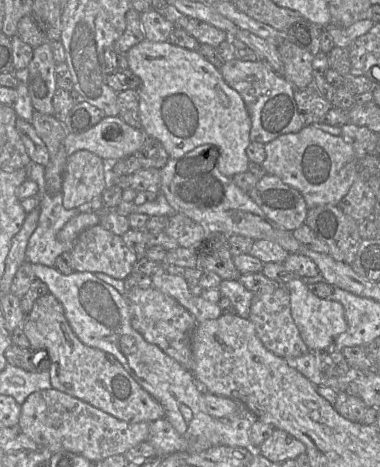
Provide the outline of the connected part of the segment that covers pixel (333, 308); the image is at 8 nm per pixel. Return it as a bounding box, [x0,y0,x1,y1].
[286,277,347,353]

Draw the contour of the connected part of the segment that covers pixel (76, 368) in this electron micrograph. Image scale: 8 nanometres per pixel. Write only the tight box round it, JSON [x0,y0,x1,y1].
[21,293,164,423]

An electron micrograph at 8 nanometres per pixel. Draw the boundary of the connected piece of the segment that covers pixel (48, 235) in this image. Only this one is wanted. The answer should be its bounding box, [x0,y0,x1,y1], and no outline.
[26,162,85,267]

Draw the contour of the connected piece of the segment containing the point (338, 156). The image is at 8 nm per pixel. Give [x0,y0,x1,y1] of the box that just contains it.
[262,124,359,209]

